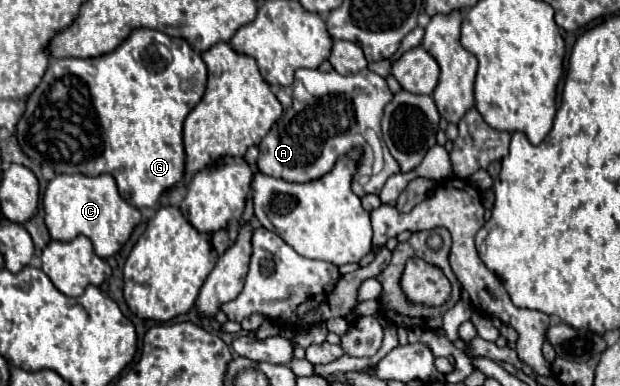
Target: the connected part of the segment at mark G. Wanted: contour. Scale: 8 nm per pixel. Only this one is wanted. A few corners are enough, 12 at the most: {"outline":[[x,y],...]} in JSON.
{"outline":[[136,29],[52,59],[16,125],[56,173],[136,209],[184,177],[206,89],[184,41]]}

